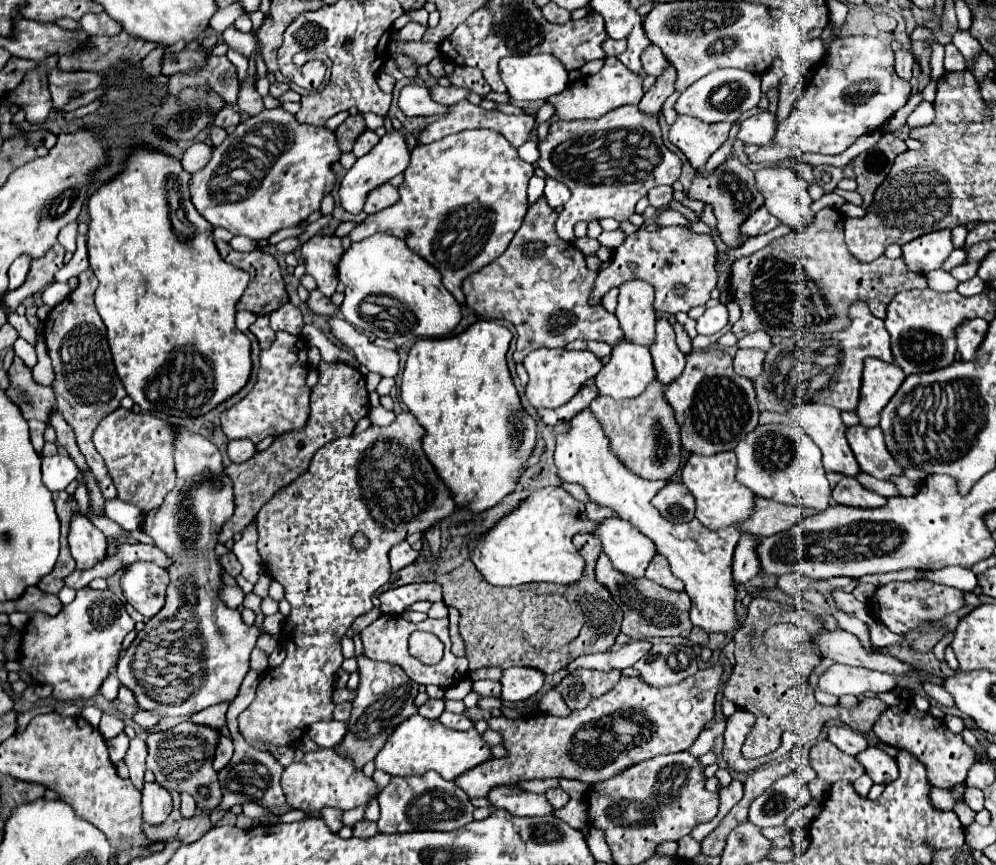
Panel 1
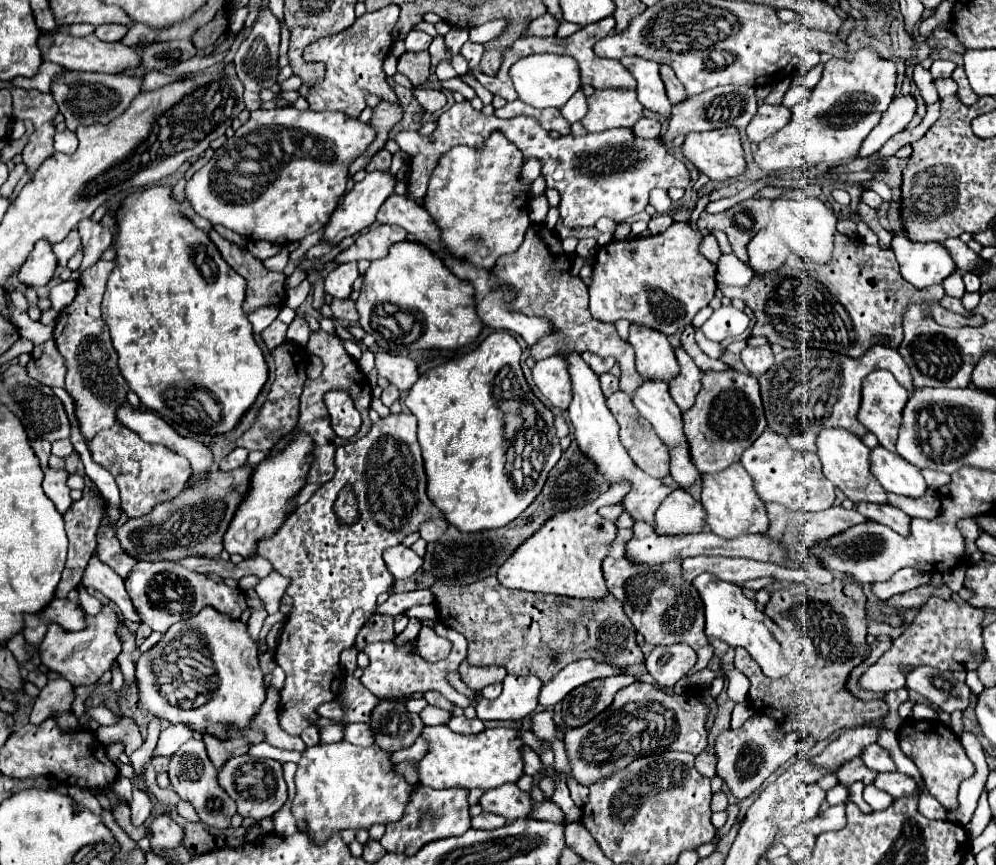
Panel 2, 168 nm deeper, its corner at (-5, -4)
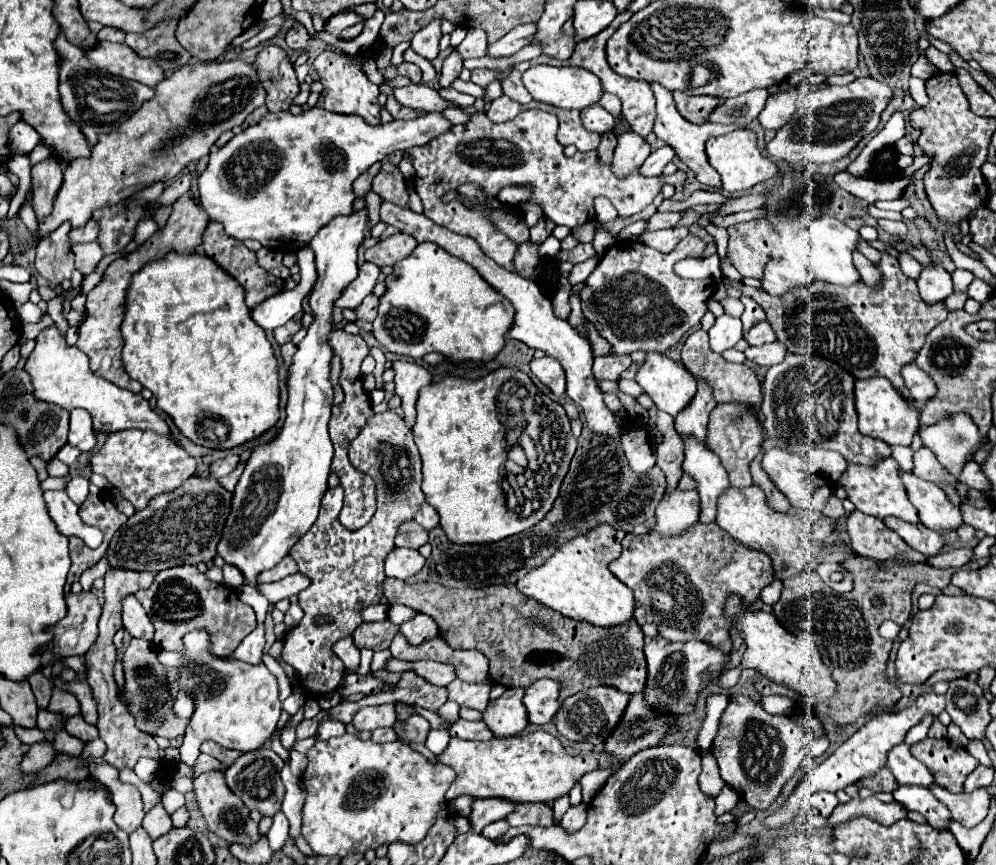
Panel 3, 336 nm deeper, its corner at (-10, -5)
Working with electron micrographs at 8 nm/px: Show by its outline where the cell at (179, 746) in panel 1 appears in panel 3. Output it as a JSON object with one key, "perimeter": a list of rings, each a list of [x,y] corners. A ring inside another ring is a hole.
{"perimeter":[[[212,770],[212,772],[196,776],[194,778],[194,790],[196,790],[194,794],[198,798],[200,810],[206,818],[208,830],[212,830],[216,836],[224,838],[230,844],[236,842],[236,844],[242,844],[242,846],[252,846],[262,838],[262,834],[258,832],[258,824],[250,820],[250,810],[242,804],[242,800],[238,796],[234,796],[234,792],[230,792],[222,772]]]}

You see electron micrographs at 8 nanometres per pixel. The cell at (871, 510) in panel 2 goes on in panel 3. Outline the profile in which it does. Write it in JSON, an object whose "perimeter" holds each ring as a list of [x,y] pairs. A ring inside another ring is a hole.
{"perimeter":[[[886,518],[884,524],[892,528],[898,536],[902,536],[902,540],[906,540],[912,548],[916,548],[926,556],[936,556],[944,548],[942,536],[938,536],[930,528],[924,528],[924,524],[908,524],[898,518]]]}

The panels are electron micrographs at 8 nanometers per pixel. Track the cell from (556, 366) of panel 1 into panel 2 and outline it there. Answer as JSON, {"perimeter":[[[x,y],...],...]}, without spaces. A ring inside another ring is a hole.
{"perimeter":[[[559,355],[541,359],[533,367],[533,381],[543,397],[559,411],[565,411],[573,399],[569,369]]]}

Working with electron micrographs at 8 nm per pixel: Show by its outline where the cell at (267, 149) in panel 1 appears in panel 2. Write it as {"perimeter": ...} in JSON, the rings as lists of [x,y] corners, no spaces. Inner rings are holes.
{"perimeter":[[[277,107],[269,111],[257,109],[251,113],[249,121],[227,139],[229,145],[217,149],[215,155],[187,181],[185,197],[195,213],[209,219],[213,225],[223,225],[255,241],[277,245],[293,243],[329,221],[329,215],[345,193],[349,165],[369,147],[373,137],[373,127],[343,113],[315,113],[309,109],[299,111],[295,107]]]}

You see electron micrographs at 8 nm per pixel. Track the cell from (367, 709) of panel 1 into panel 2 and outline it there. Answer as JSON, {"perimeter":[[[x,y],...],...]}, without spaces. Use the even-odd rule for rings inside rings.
{"perimeter":[[[379,699],[369,715],[375,745],[383,751],[399,751],[411,747],[421,735],[423,721],[417,713],[407,711],[405,699]]]}

